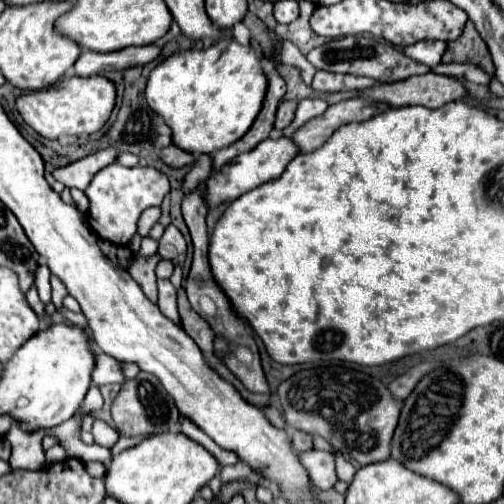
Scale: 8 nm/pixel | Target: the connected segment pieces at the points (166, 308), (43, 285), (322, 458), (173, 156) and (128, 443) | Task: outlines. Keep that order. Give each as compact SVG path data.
M159 280L159 310L169 316L177 326L183 328L183 322L181 322L181 316L177 312L177 290L173 288L173 284L169 280Z
M39 262L39 268L35 272L35 286L39 290L39 298L43 304L49 304L51 302L51 284L49 284L49 270L43 266L43 262Z
M305 450L299 452L299 460L305 466L311 486L323 486L323 488L333 488L337 482L335 476L335 460L331 452L321 452L321 450Z
M175 144L167 146L161 150L161 160L169 166L175 166L175 168L181 168L181 166L187 166L187 164L193 164L195 162L195 156L177 148Z
M143 434L143 436L133 436L133 438L119 438L119 440L117 440L117 444L111 448L111 456L117 456L119 452L123 452L123 450L131 448L133 444L139 444L139 442L141 442L141 440L145 440L145 438L149 438L149 434Z

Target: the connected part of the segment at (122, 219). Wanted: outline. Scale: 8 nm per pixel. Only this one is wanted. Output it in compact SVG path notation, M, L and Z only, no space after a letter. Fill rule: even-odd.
M115 162L105 170L99 170L85 190L89 198L87 222L101 238L113 244L129 244L131 236L137 232L137 220L141 212L151 206L161 206L167 192L169 192L169 180L163 172L143 166L125 168Z

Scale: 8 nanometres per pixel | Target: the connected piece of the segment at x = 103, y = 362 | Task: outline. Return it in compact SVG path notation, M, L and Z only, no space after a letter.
M103 352L97 354L97 364L93 370L93 384L123 384L121 363Z

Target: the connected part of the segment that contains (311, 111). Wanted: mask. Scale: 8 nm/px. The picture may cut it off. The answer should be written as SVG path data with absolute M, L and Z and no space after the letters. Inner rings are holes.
M305 98L305 100L299 100L299 106L297 106L297 114L295 114L295 120L291 122L291 126L287 126L283 130L285 136L293 134L293 130L297 130L299 126L303 126L307 120L315 118L315 116L321 116L325 110L327 110L327 102L325 100L319 100L319 98Z

